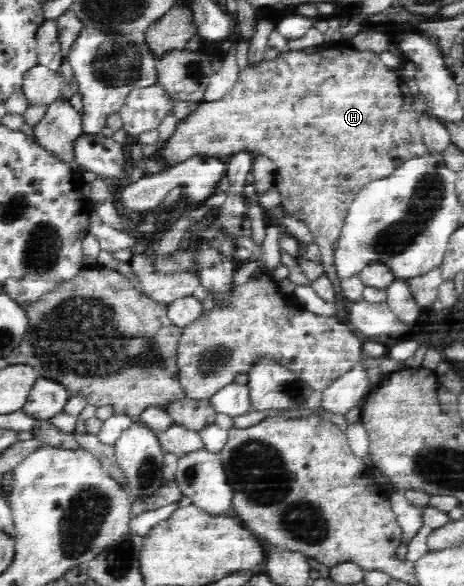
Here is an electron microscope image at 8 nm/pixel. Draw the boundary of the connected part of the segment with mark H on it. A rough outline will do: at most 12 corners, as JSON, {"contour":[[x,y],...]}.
{"contour":[[331,44],[240,69],[157,150],[248,149],[333,264],[351,198],[428,155],[400,74]]}

